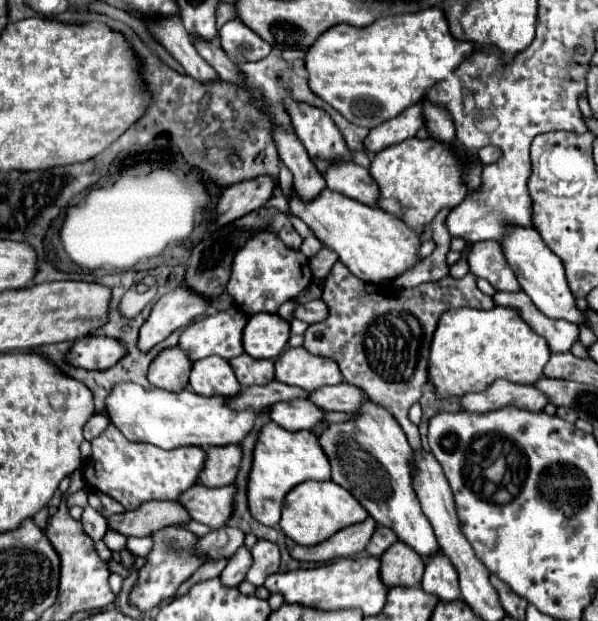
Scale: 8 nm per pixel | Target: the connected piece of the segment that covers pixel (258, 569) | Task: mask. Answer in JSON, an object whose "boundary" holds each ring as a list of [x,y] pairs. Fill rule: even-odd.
{"boundary":[[[259,540],[253,548],[253,566],[247,572],[247,580],[253,586],[261,586],[267,576],[279,570],[279,548],[269,540]]]}

